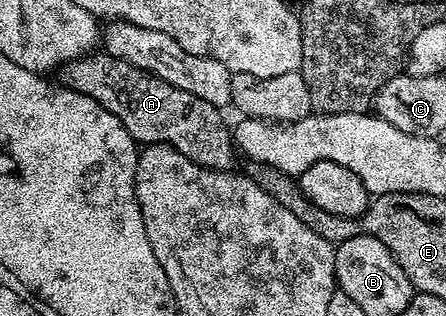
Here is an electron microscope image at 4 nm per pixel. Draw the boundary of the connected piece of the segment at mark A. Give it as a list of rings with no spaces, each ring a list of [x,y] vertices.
[[[107,52],[78,58],[71,63],[71,70],[72,75],[66,78],[67,85],[114,112],[137,144],[165,142],[182,152],[182,156],[194,160],[194,164],[211,170],[231,171],[235,167],[232,165],[238,159],[238,147],[233,131],[220,115],[223,114],[221,107],[198,100],[198,96],[182,92],[182,88],[176,88],[142,68],[134,68],[126,60],[113,58]]]

